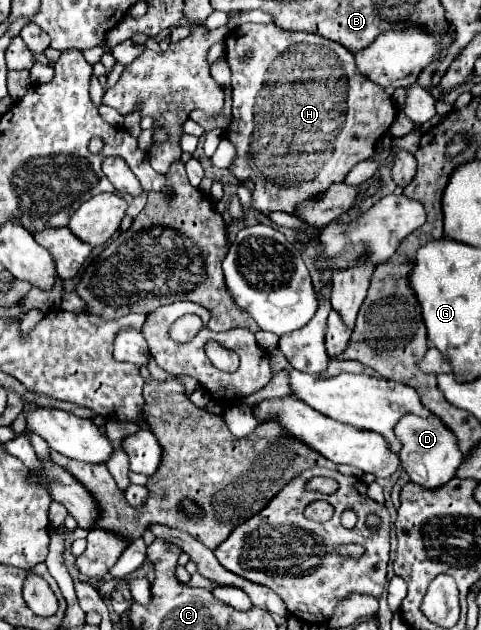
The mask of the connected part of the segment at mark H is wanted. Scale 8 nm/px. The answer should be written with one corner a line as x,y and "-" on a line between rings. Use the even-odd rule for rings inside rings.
245,23
241,27
237,27
235,31
231,31
231,35
225,41
227,45
227,63
231,67
231,75
233,75
233,115
231,115
231,125
227,127
227,137
229,141
237,147
237,161
233,163
231,171
233,175
243,181
247,177
251,177
255,181
255,191
253,191
253,209
261,211
261,213
269,213
269,211
285,211
285,213
293,213
295,205
301,203
307,197
319,195
323,193
331,183
341,183
343,177
351,171
353,165
357,165
359,161
369,159
375,153
375,143
377,139
387,133
389,125
395,121
397,109
393,99
375,83
371,83
369,79
365,79
365,75
361,75
355,67
355,59
353,53
347,51
345,47
323,39
323,37
315,37
315,35
307,35
307,33
291,33
285,31
281,27
277,27
275,23
267,23
267,25
257,25
257,23

